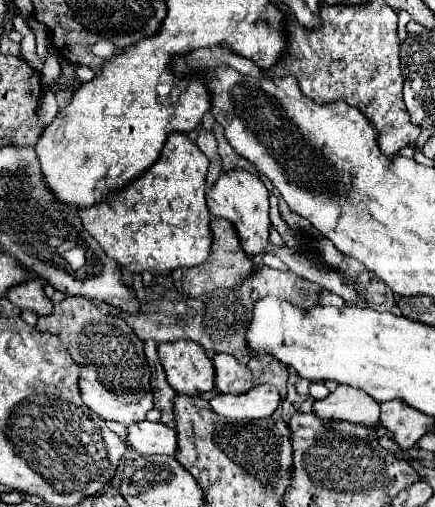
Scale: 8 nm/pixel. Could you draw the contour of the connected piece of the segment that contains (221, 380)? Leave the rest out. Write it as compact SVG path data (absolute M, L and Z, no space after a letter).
M229 353L213 355L215 385L221 393L247 393L253 387L253 375L247 365Z

